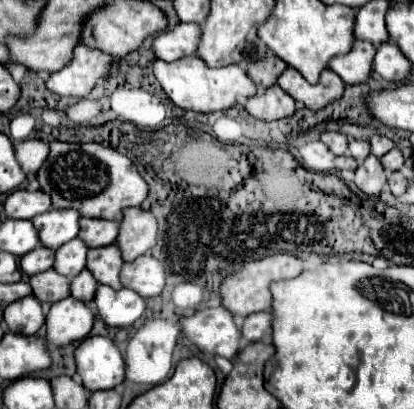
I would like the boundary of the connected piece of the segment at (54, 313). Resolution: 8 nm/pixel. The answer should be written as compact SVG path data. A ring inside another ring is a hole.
M72 296L54 302L46 314L46 340L54 346L68 346L88 336L94 324L94 312Z

